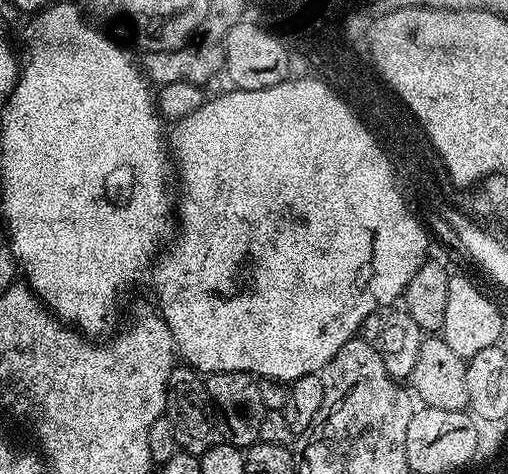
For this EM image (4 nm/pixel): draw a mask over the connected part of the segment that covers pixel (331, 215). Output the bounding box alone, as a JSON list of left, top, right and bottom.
[154,78,424,378]

